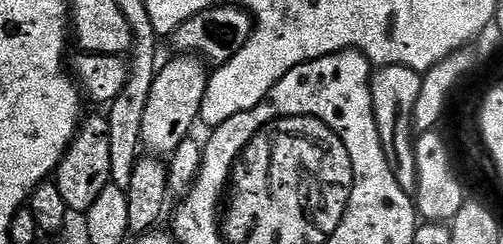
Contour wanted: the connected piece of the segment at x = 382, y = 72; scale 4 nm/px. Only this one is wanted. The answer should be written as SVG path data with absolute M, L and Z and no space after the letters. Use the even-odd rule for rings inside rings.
M399 65L381 66L370 78L372 91L372 107L376 115L376 127L380 131L380 143L384 147L384 155L388 159L388 167L392 167L392 175L396 175L396 183L400 183L400 191L411 195L418 191L418 172L416 171L416 151L414 142L414 112L416 99L420 99L420 87L423 74L413 67Z

